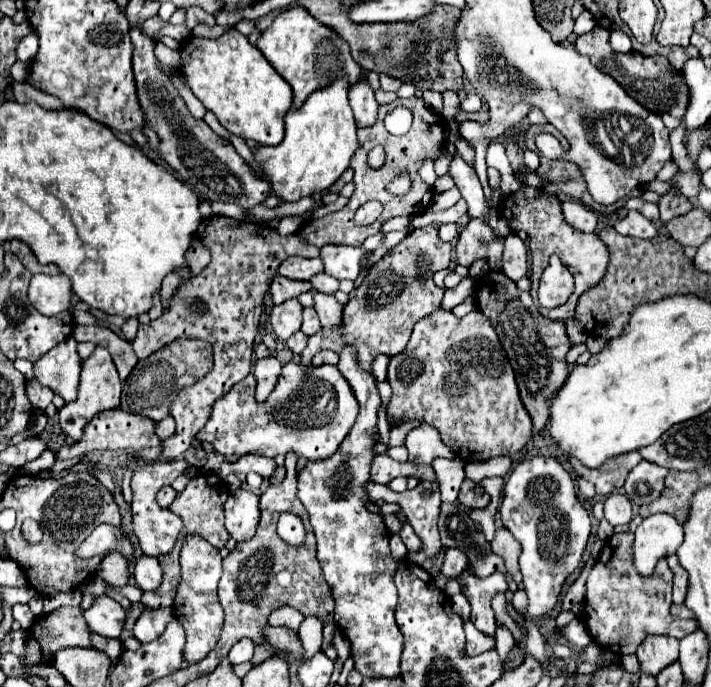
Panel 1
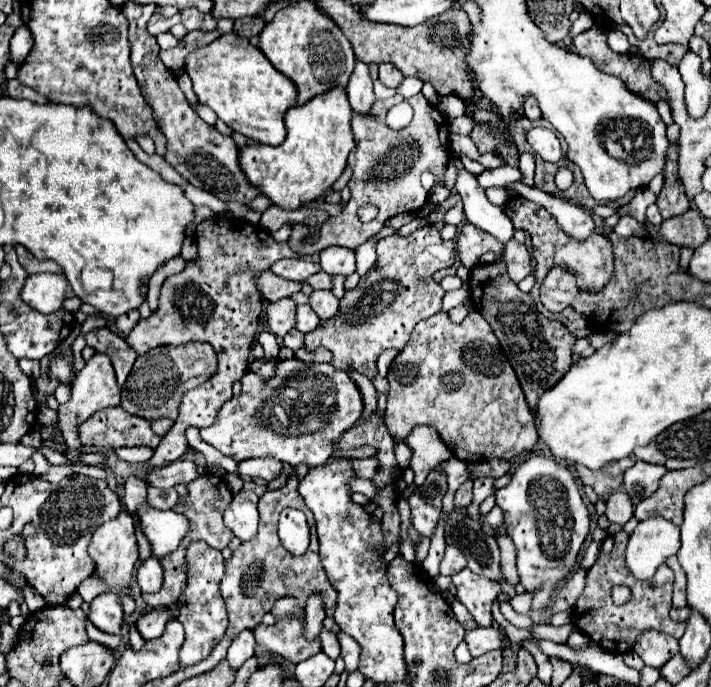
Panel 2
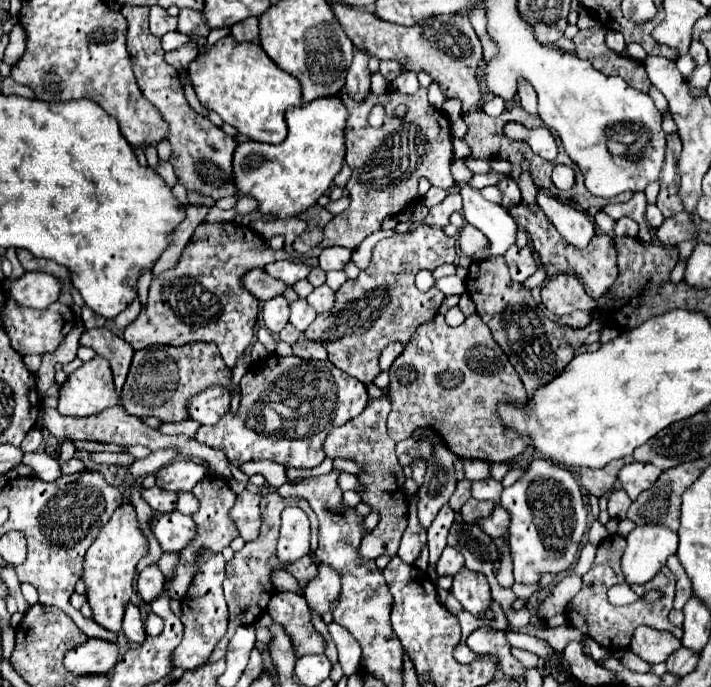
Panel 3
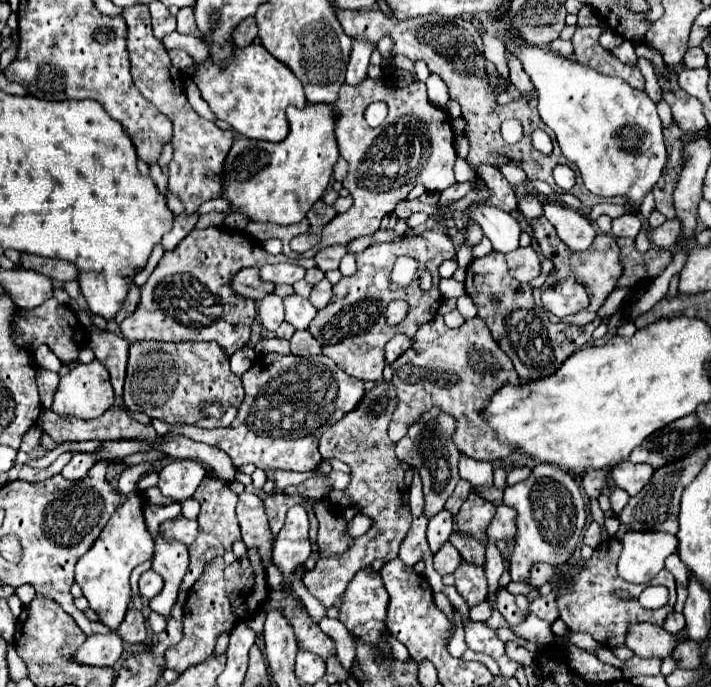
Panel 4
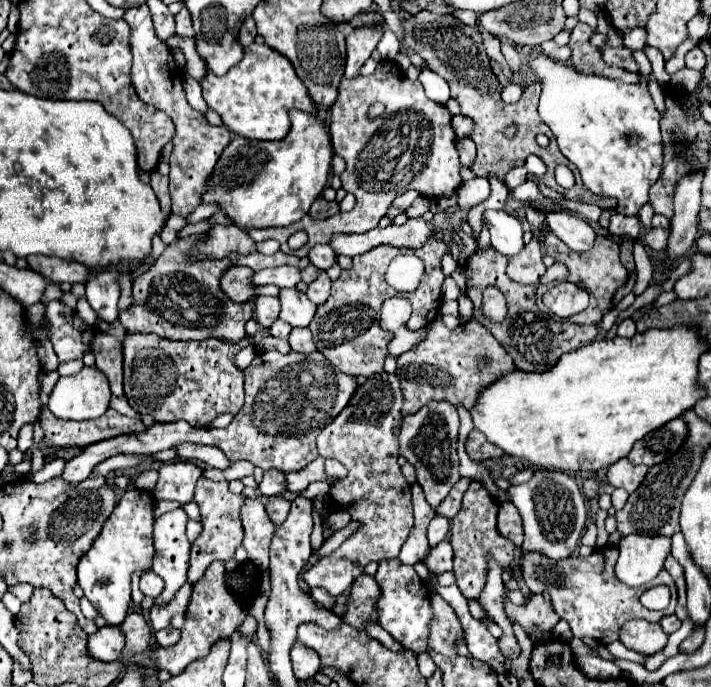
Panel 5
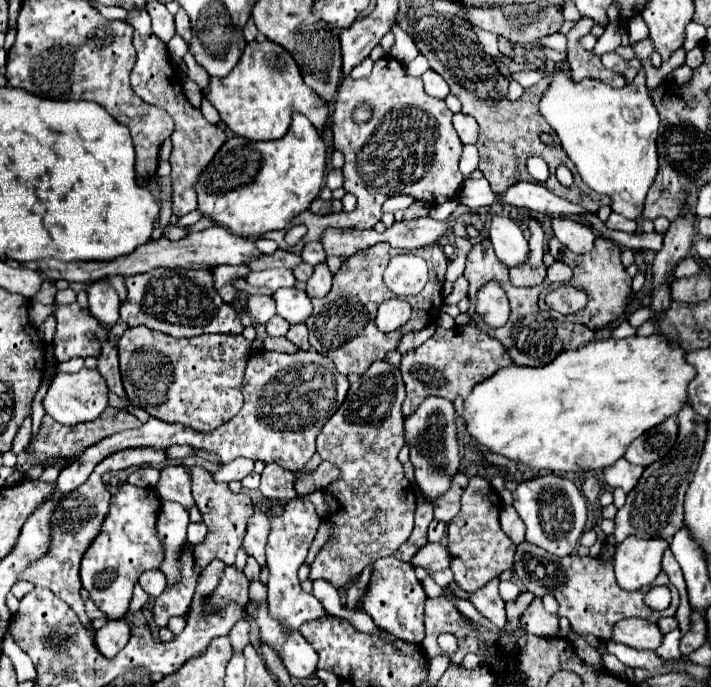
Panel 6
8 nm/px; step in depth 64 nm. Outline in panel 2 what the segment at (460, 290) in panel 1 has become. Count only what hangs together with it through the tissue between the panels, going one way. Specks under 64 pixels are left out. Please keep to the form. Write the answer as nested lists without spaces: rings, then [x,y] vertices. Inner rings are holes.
[[[468,280],[458,288],[458,290],[452,290],[452,292],[446,292],[444,296],[444,310],[448,312],[450,308],[466,302],[470,298],[470,286],[468,286]]]

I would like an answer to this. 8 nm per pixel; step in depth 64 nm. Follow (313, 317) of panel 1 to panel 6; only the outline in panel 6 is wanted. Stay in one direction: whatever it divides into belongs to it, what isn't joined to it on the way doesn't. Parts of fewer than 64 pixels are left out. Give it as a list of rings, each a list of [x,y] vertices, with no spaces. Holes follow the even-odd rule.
[[[278,288],[274,294],[278,316],[288,320],[290,324],[302,324],[312,314],[312,302],[306,292],[296,288]]]

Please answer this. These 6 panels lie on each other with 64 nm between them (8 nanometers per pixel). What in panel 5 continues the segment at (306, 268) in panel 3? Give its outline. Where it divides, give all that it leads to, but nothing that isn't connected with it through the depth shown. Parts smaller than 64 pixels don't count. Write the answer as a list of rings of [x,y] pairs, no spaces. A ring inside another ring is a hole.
[[[278,266],[278,268],[264,268],[254,274],[254,284],[276,284],[280,288],[292,288],[300,282],[300,268],[294,266]]]

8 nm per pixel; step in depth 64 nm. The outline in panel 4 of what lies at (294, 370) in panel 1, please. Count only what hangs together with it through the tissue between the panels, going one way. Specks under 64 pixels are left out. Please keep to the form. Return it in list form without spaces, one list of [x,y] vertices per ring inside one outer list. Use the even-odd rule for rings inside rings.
[[[272,352],[258,358],[252,368],[242,374],[242,386],[246,396],[230,426],[212,430],[182,426],[172,434],[186,434],[194,442],[224,450],[236,468],[254,464],[262,470],[280,468],[308,472],[322,462],[318,452],[322,432],[342,420],[348,412],[356,410],[366,392],[362,380],[348,376],[326,356],[302,358]]]

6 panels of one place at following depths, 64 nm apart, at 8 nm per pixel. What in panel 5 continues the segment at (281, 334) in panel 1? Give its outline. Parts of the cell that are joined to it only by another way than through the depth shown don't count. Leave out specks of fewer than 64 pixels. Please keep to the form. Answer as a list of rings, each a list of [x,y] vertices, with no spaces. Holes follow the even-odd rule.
[[[258,296],[254,300],[254,318],[258,320],[258,324],[262,328],[270,328],[272,322],[278,318],[280,314],[280,300],[272,298],[272,296]]]

